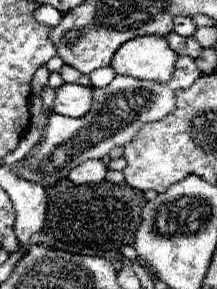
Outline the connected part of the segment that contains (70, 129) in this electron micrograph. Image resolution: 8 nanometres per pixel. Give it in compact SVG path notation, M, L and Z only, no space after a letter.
M181 55L175 65L173 79L169 83L155 81L139 81L133 77L115 77L105 89L95 91L95 103L91 111L81 119L71 119L53 113L49 117L45 137L35 155L21 161L21 177L27 181L37 181L43 187L49 187L69 173L69 169L81 165L87 159L103 159L117 145L129 143L135 133L149 121L157 121L169 115L175 109L175 91L191 86L201 75L191 57Z

